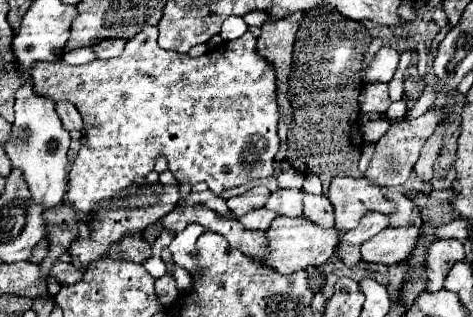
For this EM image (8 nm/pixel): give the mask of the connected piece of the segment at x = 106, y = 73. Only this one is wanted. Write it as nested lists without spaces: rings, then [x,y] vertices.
[[[144,26],[132,40],[126,42],[124,46],[124,52],[118,56],[118,58],[110,58],[110,60],[92,60],[88,64],[82,64],[82,66],[70,66],[70,64],[64,64],[64,62],[54,62],[54,64],[48,64],[48,62],[38,62],[32,70],[32,80],[34,80],[34,86],[36,86],[36,92],[40,94],[48,94],[48,98],[52,100],[72,100],[72,104],[78,108],[80,116],[82,116],[82,122],[84,122],[84,144],[70,168],[70,174],[68,174],[68,204],[78,210],[80,214],[84,216],[92,216],[98,206],[110,198],[114,198],[120,190],[124,190],[126,186],[130,186],[136,178],[144,178],[148,172],[152,172],[154,168],[154,160],[158,156],[166,156],[168,160],[168,170],[176,176],[176,180],[180,184],[196,184],[196,182],[206,182],[208,188],[220,196],[224,190],[228,188],[234,188],[234,186],[242,186],[250,180],[256,180],[256,178],[264,178],[264,176],[272,176],[274,174],[274,156],[278,152],[278,146],[280,146],[280,140],[278,140],[278,134],[276,134],[276,126],[278,126],[278,120],[280,120],[280,106],[278,106],[278,96],[276,96],[276,70],[270,66],[270,62],[256,52],[256,36],[248,30],[246,34],[242,34],[240,38],[236,40],[230,40],[230,42],[222,42],[220,46],[214,46],[210,48],[206,54],[198,56],[198,58],[192,58],[188,54],[180,54],[180,52],[166,52],[158,46],[156,42],[156,36],[158,34],[158,28],[156,26]]]

